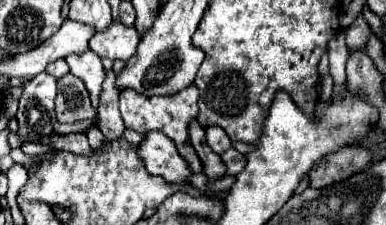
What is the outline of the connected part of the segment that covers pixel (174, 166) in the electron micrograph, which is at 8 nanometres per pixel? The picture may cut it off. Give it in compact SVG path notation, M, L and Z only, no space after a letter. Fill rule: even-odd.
M161 132L145 134L143 142L137 146L137 152L145 162L147 172L161 176L169 184L181 184L187 176L191 176L191 170L187 162L177 154L173 140L165 138Z

